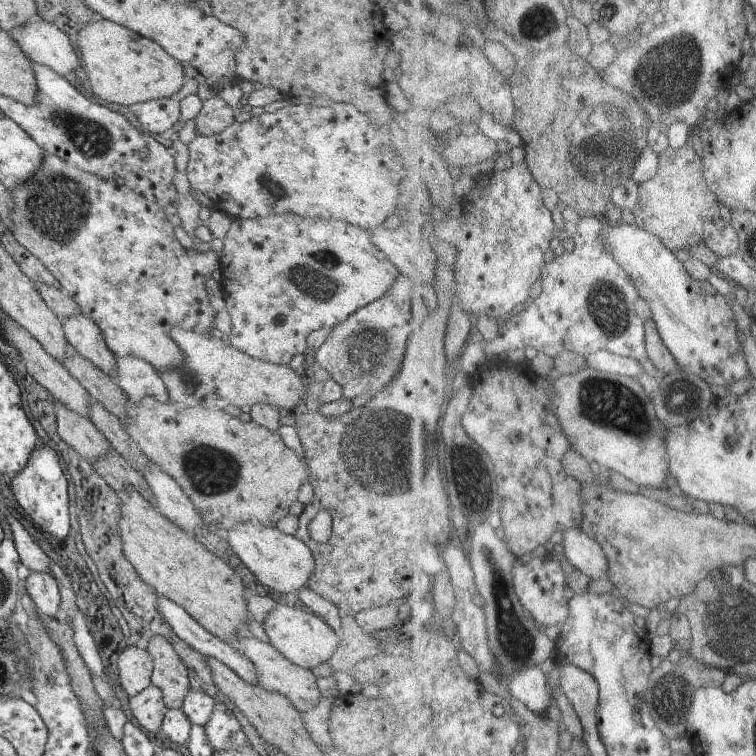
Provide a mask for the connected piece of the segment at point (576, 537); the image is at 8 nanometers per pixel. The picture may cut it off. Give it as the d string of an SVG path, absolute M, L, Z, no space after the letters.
M582 527L570 528L564 531L565 557L576 566L576 568L587 572L592 578L604 577L612 570L610 554L605 546L584 532Z

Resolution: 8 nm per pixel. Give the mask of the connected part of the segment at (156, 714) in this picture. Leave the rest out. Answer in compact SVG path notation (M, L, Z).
M150 685L146 690L130 698L132 714L144 730L156 732L162 726L167 711L163 694L158 686Z

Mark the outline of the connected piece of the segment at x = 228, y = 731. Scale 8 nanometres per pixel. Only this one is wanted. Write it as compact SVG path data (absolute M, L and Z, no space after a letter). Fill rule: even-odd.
M218 702L215 704L212 714L204 726L213 750L248 746L248 738L242 731L236 716L226 708L226 705Z

